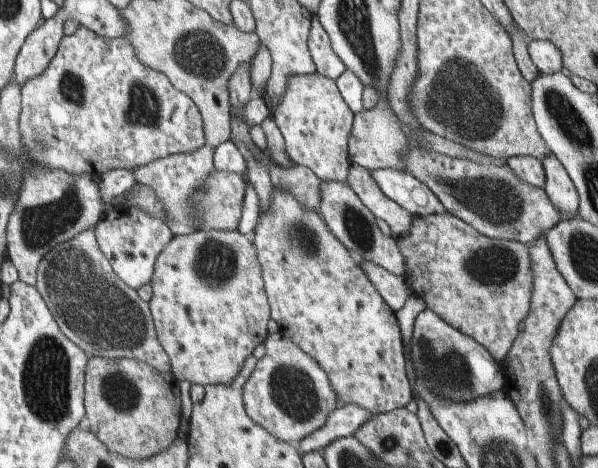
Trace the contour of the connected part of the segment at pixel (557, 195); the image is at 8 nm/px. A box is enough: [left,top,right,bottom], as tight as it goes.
[540,153,578,219]

